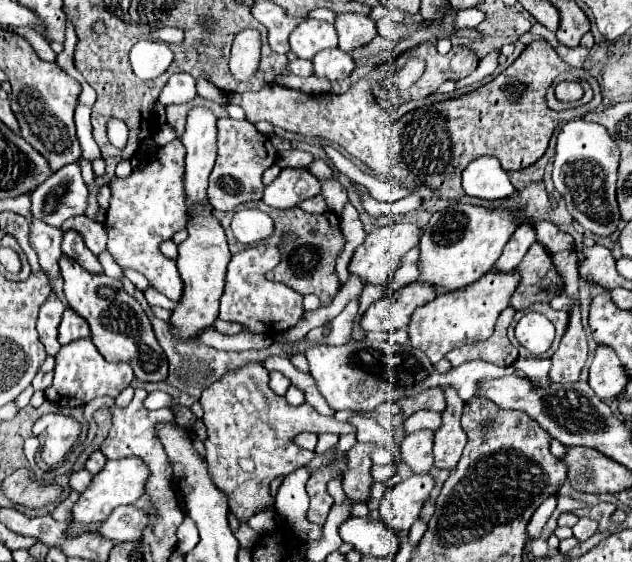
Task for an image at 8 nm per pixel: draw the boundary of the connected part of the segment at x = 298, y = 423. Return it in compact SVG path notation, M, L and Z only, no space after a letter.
M248 362L236 370L230 370L220 378L220 382L214 382L204 390L200 396L200 404L204 408L204 424L208 428L206 438L206 462L208 462L208 474L212 474L212 482L216 482L216 488L228 498L230 510L236 514L238 520L248 520L252 514L260 512L262 508L270 506L270 482L276 476L286 476L292 470L304 466L310 462L310 452L294 444L296 434L300 432L356 432L352 424L348 422L336 422L334 418L322 416L316 412L314 406L308 402L300 406L290 406L282 396L274 394L268 386L268 370L260 362Z

